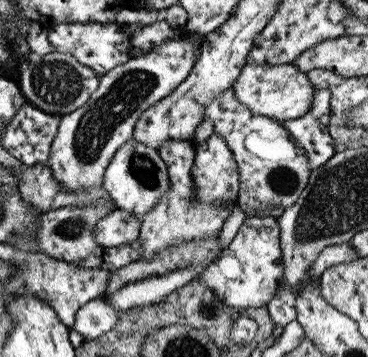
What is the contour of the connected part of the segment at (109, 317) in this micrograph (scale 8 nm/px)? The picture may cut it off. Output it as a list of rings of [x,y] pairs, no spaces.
[[[95,299],[81,306],[76,312],[74,330],[86,340],[98,339],[103,333],[113,330],[120,311],[111,306],[107,299]]]

